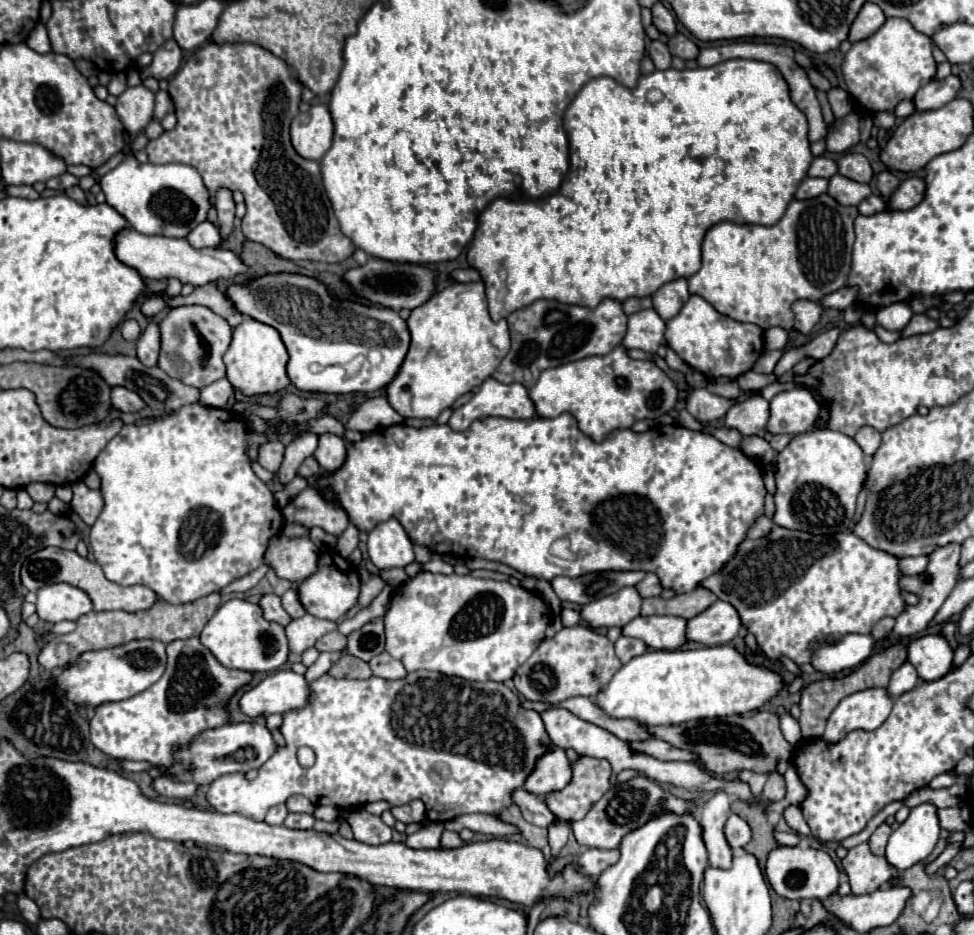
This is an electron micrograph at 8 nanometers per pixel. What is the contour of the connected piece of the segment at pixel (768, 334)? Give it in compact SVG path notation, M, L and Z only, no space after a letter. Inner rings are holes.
M769 328L765 330L765 348L767 350L781 350L787 344L787 332L783 328Z

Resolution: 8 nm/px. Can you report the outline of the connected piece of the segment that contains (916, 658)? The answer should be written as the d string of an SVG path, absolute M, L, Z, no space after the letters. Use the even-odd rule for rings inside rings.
M943 634L919 636L919 638L911 640L907 648L909 648L907 660L917 668L917 674L919 674L921 680L937 680L937 678L945 676L949 672L949 668L953 666L953 648Z

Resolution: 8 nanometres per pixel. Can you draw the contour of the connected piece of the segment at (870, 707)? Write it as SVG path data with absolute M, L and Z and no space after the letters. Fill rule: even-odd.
M869 688L855 692L843 698L831 712L823 738L829 742L837 742L855 728L875 730L887 720L891 708L893 698L885 688Z

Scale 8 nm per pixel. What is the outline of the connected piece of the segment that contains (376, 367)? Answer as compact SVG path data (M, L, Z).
M277 272L251 278L245 284L231 284L225 298L239 314L269 324L281 334L289 352L289 380L301 392L381 390L393 380L409 348L407 324L395 310L337 300L321 280L305 274Z

